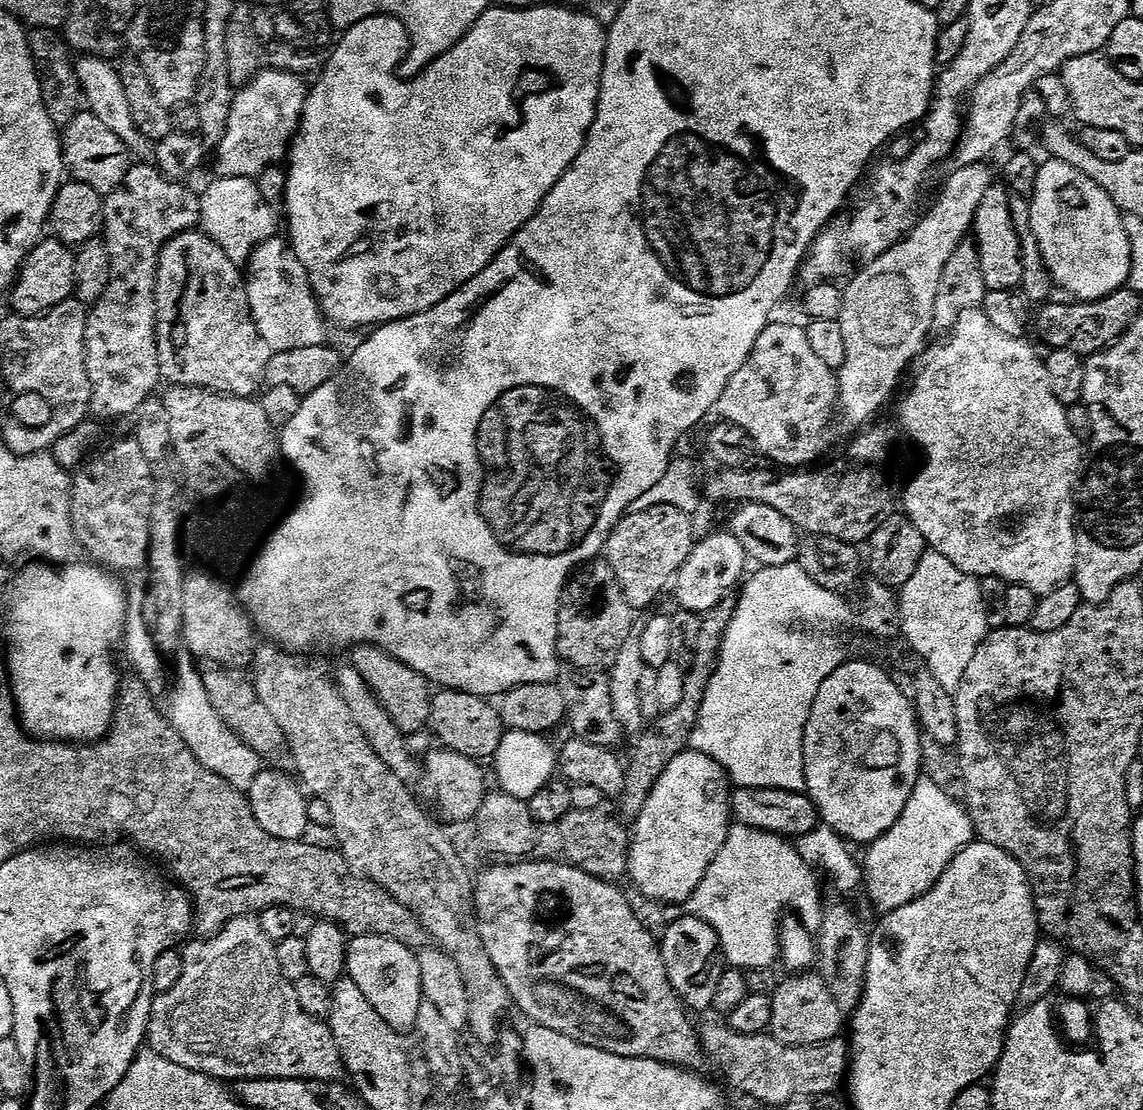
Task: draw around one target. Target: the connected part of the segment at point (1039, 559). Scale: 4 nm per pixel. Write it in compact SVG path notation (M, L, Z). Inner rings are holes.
M975 308L965 312L945 340L948 340L945 344L933 343L919 357L920 373L916 376L916 385L900 400L899 427L910 434L913 445L924 451L924 465L913 474L912 481L904 488L903 515L907 516L913 526L923 534L927 547L950 558L950 562L954 562L958 570L977 578L997 576L1007 585L1021 584L1038 594L1052 592L1059 584L1069 583L1076 570L1078 505L1074 495L1074 481L1086 456L1085 449L1080 449L1081 437L1076 435L1067 420L1067 407L1058 402L1054 394L1042 356L1027 344L1027 339L1010 338L1010 334L1002 334L1002 330L993 326L990 318L986 318L986 314L980 308Z

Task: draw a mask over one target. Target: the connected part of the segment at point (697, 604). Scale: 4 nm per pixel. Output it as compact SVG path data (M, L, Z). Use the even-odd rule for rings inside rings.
M727 530L716 532L705 540L704 537L697 539L692 545L692 553L676 571L674 581L676 600L683 611L697 614L710 611L726 598L726 594L731 593L728 591L732 587L735 589L745 579L744 567L748 564L748 552L744 549L744 544L745 541L741 537L733 536Z

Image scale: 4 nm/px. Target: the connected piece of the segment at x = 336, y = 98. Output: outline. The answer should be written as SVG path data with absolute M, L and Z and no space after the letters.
M492 6L477 18L474 27L450 51L442 54L412 80L398 75L410 47L408 29L404 27L403 20L395 16L371 16L347 29L341 36L344 37L340 45L333 50L332 57L327 57L324 73L311 85L304 117L300 120L300 131L292 141L290 159L286 164L288 189L284 195L288 212L286 236L308 271L312 287L331 323L341 324L344 328L368 328L417 316L419 312L438 306L438 302L470 282L470 278L482 274L497 254L528 225L530 218L534 218L550 190L554 190L558 181L568 173L568 167L578 158L592 128L604 69L606 28L595 16L563 6Z

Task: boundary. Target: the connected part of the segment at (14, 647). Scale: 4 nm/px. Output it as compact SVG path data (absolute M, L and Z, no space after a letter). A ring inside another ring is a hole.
M36 562L40 564L32 564L29 568L24 568L16 577L12 580L12 585L8 588L8 593L4 596L4 636L8 639L8 668L12 671L12 696L16 699L14 703L15 711L18 713L18 719L25 732L33 738L39 738L42 740L58 740L61 742L91 742L93 740L100 740L102 737L108 735L112 727L112 718L116 715L116 702L120 695L122 687L122 675L116 669L116 647L122 644L122 641L126 636L126 625L129 623L130 615L128 616L128 596L124 593L124 588L120 585L121 577L113 574L108 568L101 566L95 562L87 562L88 564L76 564L77 562L68 562L63 566L49 566L44 562Z

